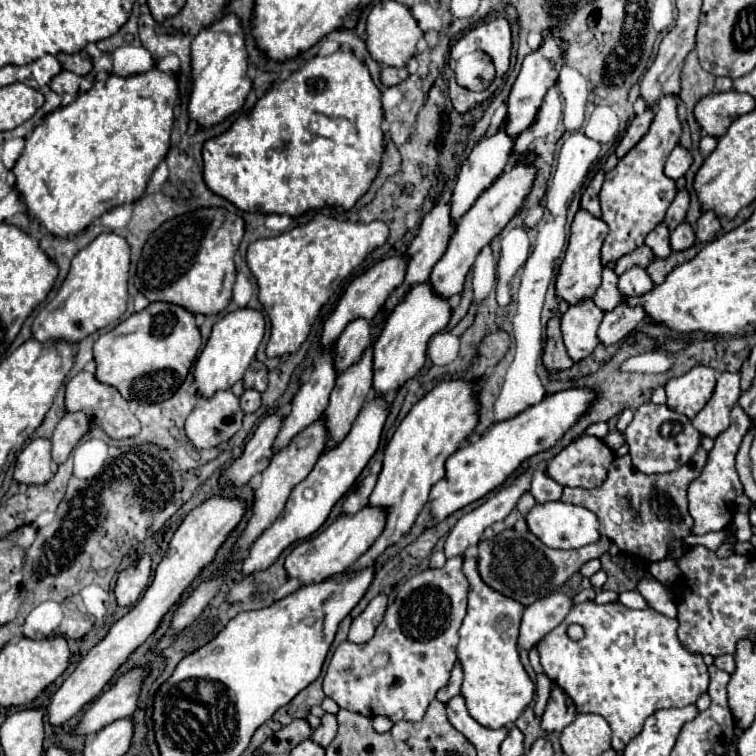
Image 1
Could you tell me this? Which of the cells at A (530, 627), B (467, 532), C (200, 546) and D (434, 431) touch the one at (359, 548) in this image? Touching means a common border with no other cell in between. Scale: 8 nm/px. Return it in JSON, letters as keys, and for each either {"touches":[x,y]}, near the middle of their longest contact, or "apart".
{"A":"apart","B":"apart","C":"apart","D":{"touches":[377,536]}}

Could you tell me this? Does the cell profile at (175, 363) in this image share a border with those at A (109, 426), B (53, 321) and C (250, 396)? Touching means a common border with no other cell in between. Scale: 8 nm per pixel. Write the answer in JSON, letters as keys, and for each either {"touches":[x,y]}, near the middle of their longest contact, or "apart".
{"A":{"touches":[108,384]},"B":{"touches":[113,324]},"C":"apart"}

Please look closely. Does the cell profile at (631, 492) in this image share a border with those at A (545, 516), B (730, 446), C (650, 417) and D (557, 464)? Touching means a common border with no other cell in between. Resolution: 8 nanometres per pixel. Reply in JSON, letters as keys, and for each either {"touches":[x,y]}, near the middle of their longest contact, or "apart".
{"A":{"touches":[587,509]},"B":{"touches":[686,493]},"C":{"touches":[664,471]},"D":{"touches":[593,487]}}

